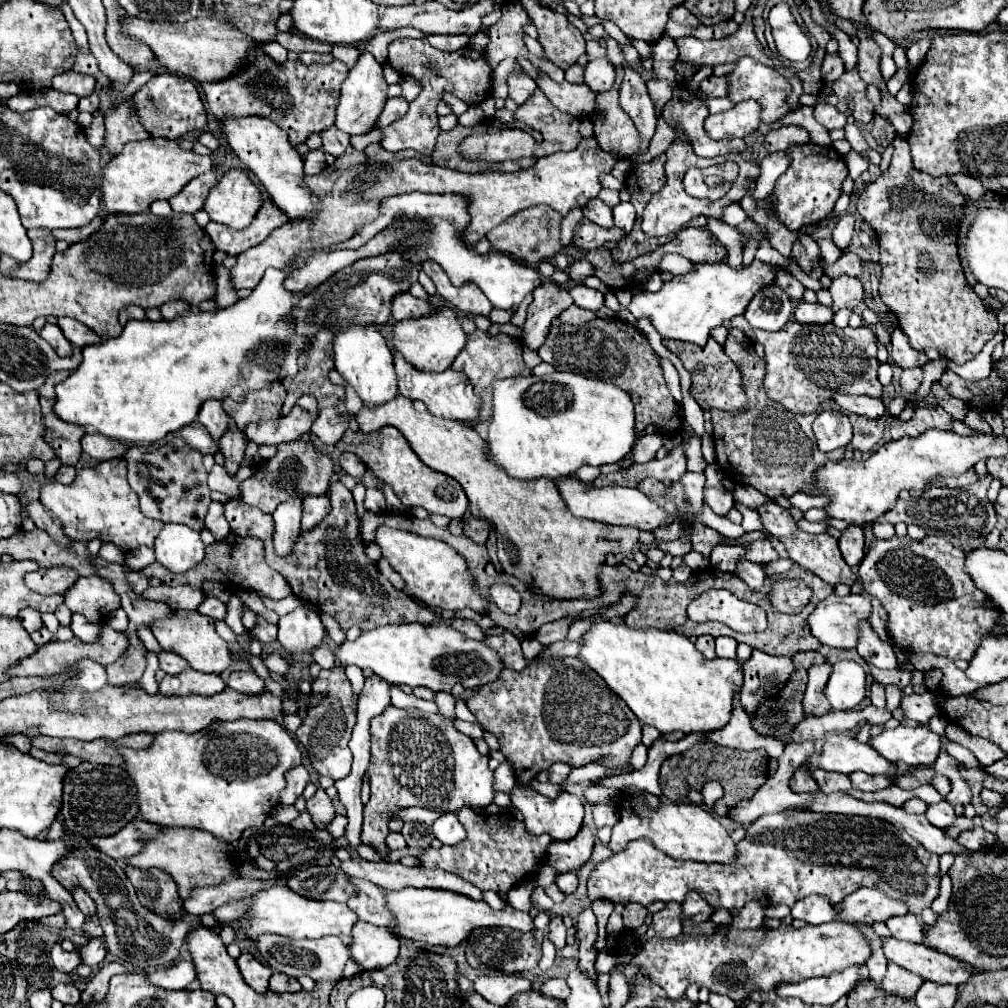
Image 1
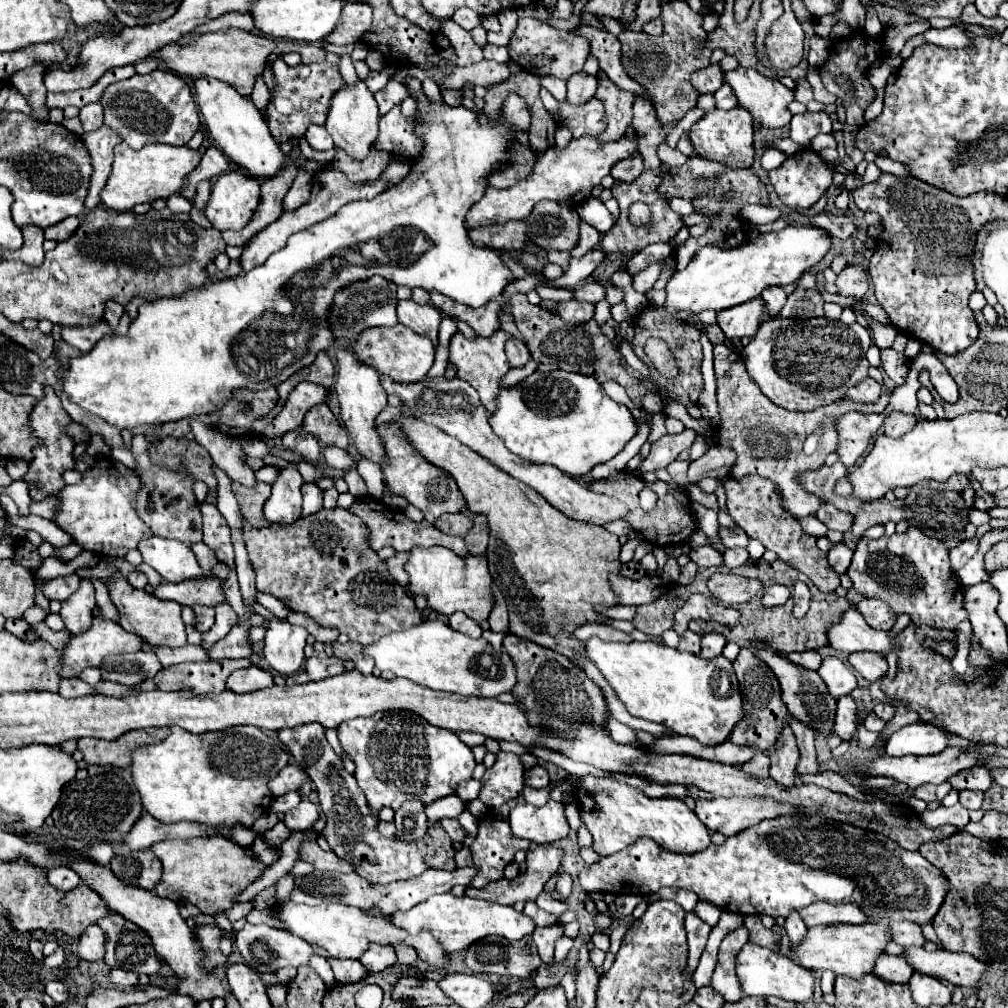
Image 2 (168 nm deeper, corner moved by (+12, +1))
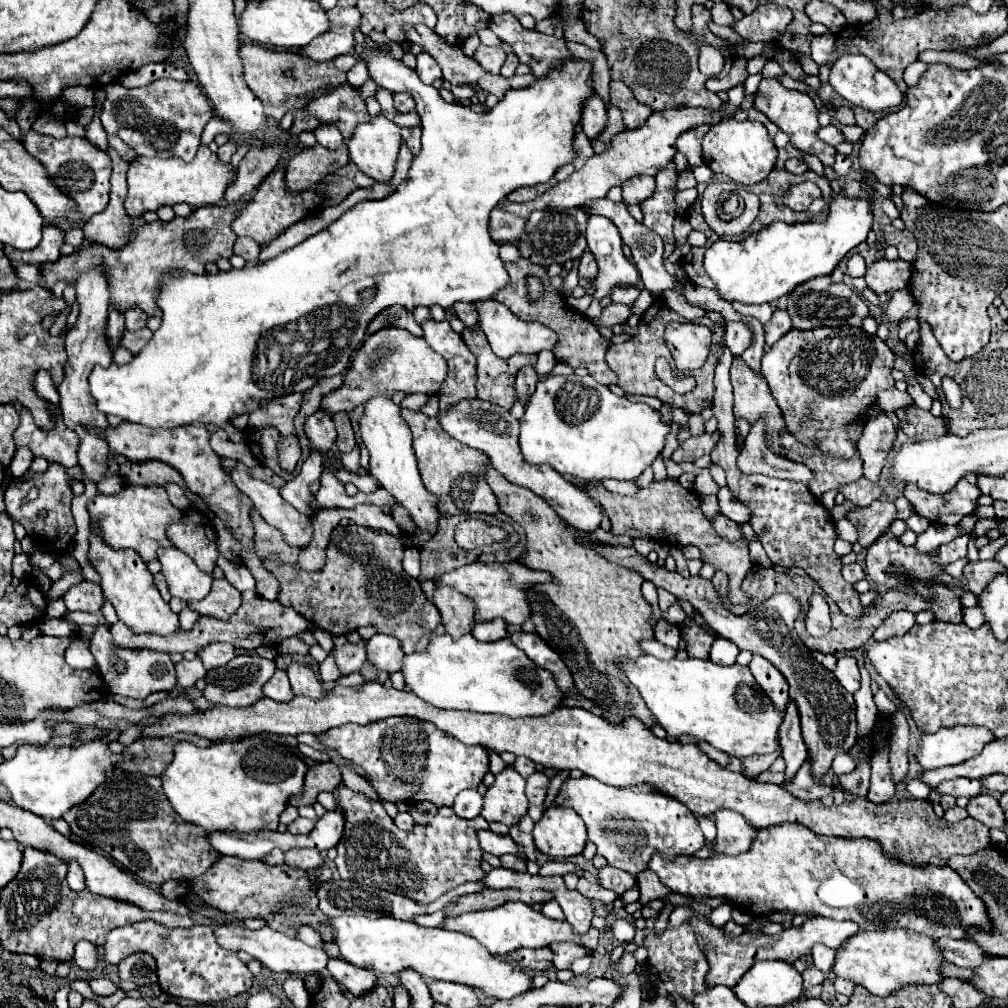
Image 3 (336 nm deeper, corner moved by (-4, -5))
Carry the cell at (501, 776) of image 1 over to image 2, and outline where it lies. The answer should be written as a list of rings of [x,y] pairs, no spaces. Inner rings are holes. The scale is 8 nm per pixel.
[[[474,779],[462,781],[462,783],[456,785],[456,795],[458,795],[464,803],[476,799],[476,797],[478,797],[478,791],[480,791],[480,781],[474,781]]]

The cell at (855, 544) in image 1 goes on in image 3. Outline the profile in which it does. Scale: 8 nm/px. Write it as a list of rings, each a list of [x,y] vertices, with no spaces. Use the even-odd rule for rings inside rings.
[[[852,563],[852,565],[846,565],[846,567],[842,567],[842,575],[844,575],[844,579],[848,581],[848,583],[856,583],[856,581],[860,581],[860,579],[866,579],[866,573],[864,573],[864,569],[862,569],[862,565],[860,563]]]

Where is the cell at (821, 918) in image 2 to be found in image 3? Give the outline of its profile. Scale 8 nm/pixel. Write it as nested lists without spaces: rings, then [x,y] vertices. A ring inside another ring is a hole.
[[[696,915],[690,919],[692,929],[696,931],[700,949],[706,953],[710,971],[706,975],[706,983],[708,987],[714,985],[726,985],[726,987],[734,987],[736,981],[740,981],[740,977],[758,961],[758,959],[784,959],[788,963],[792,963],[794,959],[798,959],[800,955],[808,955],[812,951],[814,943],[824,943],[832,949],[836,949],[836,945],[842,945],[848,937],[852,937],[858,931],[858,925],[854,921],[828,921],[824,917],[814,917],[814,919],[806,919],[804,925],[800,927],[790,927],[784,929],[780,935],[768,937],[760,931],[746,931],[740,937],[734,939],[726,939],[720,929],[712,927],[708,923],[706,917]]]

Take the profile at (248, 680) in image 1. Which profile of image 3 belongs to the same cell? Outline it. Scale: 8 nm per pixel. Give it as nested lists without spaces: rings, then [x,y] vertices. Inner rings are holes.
[[[276,669],[276,673],[272,675],[272,679],[264,685],[264,695],[274,699],[274,701],[290,701],[294,697],[292,693],[292,687],[290,687],[290,681],[286,677],[286,671],[282,669]]]

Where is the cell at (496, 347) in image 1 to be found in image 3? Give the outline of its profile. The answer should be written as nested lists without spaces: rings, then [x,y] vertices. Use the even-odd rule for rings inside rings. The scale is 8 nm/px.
[[[478,327],[464,329],[462,337],[466,337],[468,349],[478,359],[478,381],[476,381],[478,397],[492,401],[492,403],[504,407],[506,411],[510,411],[512,403],[516,399],[516,393],[514,393],[516,373],[524,365],[534,365],[536,355],[516,353],[508,359],[500,359],[492,353],[492,349],[486,341],[486,335]]]

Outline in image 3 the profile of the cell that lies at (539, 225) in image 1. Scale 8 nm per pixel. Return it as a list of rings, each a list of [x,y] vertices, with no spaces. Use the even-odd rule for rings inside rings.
[[[496,207],[490,213],[488,231],[490,231],[490,237],[498,245],[502,245],[502,243],[516,243],[518,237],[524,233],[524,225],[526,225],[526,221],[522,217],[504,213],[500,207]]]

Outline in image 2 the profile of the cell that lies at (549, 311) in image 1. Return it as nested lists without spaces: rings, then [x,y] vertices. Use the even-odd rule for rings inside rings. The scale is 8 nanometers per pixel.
[[[510,339],[510,341],[508,341],[506,355],[508,355],[510,367],[524,367],[524,365],[530,361],[530,351],[528,351],[526,345],[520,343],[518,339]]]

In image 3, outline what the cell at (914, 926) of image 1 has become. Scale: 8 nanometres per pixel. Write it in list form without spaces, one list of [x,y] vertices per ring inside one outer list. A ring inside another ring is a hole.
[[[940,937],[936,939],[936,947],[940,949],[940,953],[952,961],[958,967],[976,967],[982,963],[984,959],[984,951],[968,939],[948,939],[948,937]]]

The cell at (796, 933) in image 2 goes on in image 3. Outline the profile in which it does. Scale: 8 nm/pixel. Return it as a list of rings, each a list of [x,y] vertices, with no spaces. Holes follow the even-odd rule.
[[[814,945],[812,947],[812,959],[814,965],[822,971],[830,971],[832,963],[834,963],[834,949],[828,949],[826,945]]]

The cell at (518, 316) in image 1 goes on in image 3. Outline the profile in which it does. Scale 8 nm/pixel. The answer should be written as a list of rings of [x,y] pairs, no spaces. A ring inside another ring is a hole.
[[[590,215],[588,219],[588,231],[586,231],[586,239],[588,239],[588,249],[594,253],[596,261],[598,261],[598,275],[596,275],[596,293],[592,296],[585,295],[580,299],[567,297],[565,299],[566,305],[581,314],[587,310],[589,304],[594,299],[601,300],[603,297],[608,296],[610,289],[614,287],[624,287],[624,285],[638,285],[640,283],[640,273],[636,269],[636,265],[632,261],[628,261],[622,253],[622,239],[618,233],[618,227],[602,215]]]

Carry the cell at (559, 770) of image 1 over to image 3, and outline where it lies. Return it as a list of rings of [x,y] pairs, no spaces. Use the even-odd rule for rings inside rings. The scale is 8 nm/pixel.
[[[536,771],[534,775],[530,775],[526,779],[526,797],[530,803],[542,807],[546,793],[548,793],[548,785],[550,785],[550,777],[542,771]]]

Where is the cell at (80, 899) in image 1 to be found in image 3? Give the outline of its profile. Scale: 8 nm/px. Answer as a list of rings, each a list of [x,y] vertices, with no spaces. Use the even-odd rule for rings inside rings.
[[[72,861],[72,863],[68,865],[66,881],[68,881],[70,889],[72,889],[72,891],[76,891],[76,893],[80,893],[80,891],[84,891],[84,889],[86,889],[86,885],[84,885],[84,873],[80,873],[78,863],[74,863],[74,861]]]

